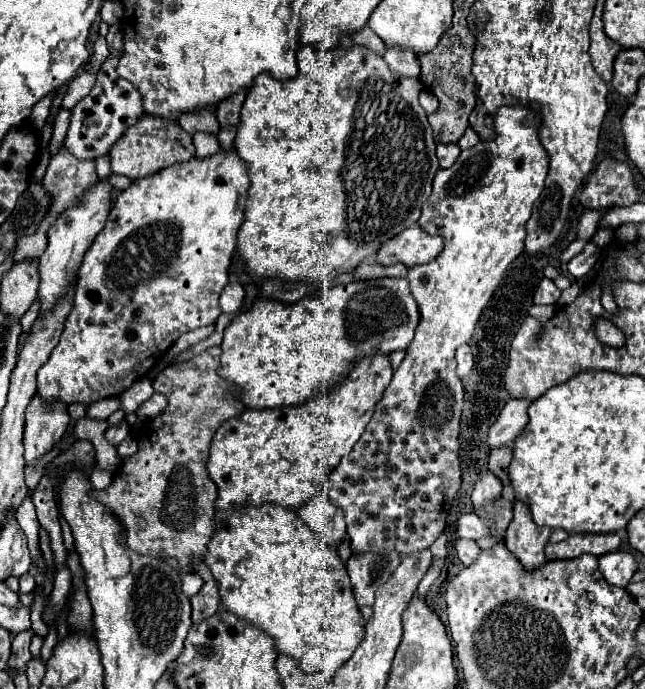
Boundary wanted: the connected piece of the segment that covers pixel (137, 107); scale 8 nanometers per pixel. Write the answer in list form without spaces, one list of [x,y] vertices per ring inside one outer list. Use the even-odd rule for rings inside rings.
[[[117,25],[109,27],[109,33],[105,37],[107,41],[107,49],[109,49],[109,57],[103,61],[101,69],[95,75],[95,85],[91,89],[91,93],[81,99],[73,109],[71,109],[71,123],[63,141],[63,147],[79,159],[97,159],[109,153],[111,145],[127,131],[129,125],[135,125],[141,117],[143,117],[143,107],[141,107],[141,97],[135,91],[135,87],[121,79],[115,71],[117,61],[121,57],[121,49],[123,49],[123,33]]]

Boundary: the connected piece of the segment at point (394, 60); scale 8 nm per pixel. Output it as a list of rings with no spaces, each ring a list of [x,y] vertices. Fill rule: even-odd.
[[[387,47],[383,59],[387,61],[387,65],[405,75],[405,77],[419,77],[419,61],[415,57],[413,51],[403,51],[403,49],[397,49],[397,47]]]

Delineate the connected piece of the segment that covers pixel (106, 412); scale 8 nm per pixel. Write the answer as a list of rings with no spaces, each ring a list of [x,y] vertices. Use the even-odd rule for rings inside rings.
[[[111,397],[111,399],[101,399],[101,401],[91,403],[91,405],[87,407],[87,415],[85,415],[85,417],[103,421],[103,419],[107,419],[107,417],[109,417],[113,411],[117,411],[117,409],[119,409],[119,399],[115,399],[115,397]]]

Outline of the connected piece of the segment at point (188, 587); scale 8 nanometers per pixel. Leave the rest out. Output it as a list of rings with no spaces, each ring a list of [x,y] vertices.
[[[191,573],[191,575],[181,575],[181,579],[183,579],[183,593],[185,595],[193,595],[193,593],[199,593],[199,589],[203,587],[203,583],[201,583],[201,577],[197,575],[197,573]]]

